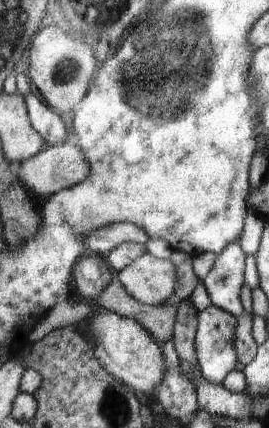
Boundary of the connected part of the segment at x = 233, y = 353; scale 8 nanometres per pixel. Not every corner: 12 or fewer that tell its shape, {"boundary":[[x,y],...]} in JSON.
{"boundary":[[212,305],[199,314],[201,371],[224,384],[238,367],[239,319]]}

